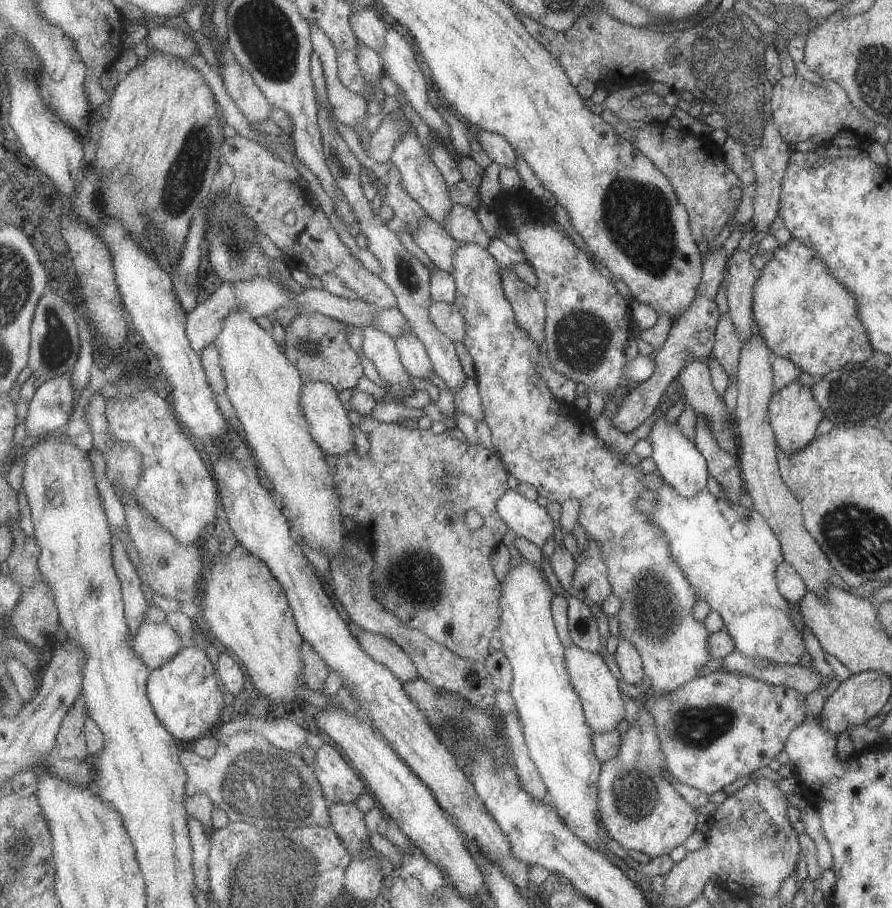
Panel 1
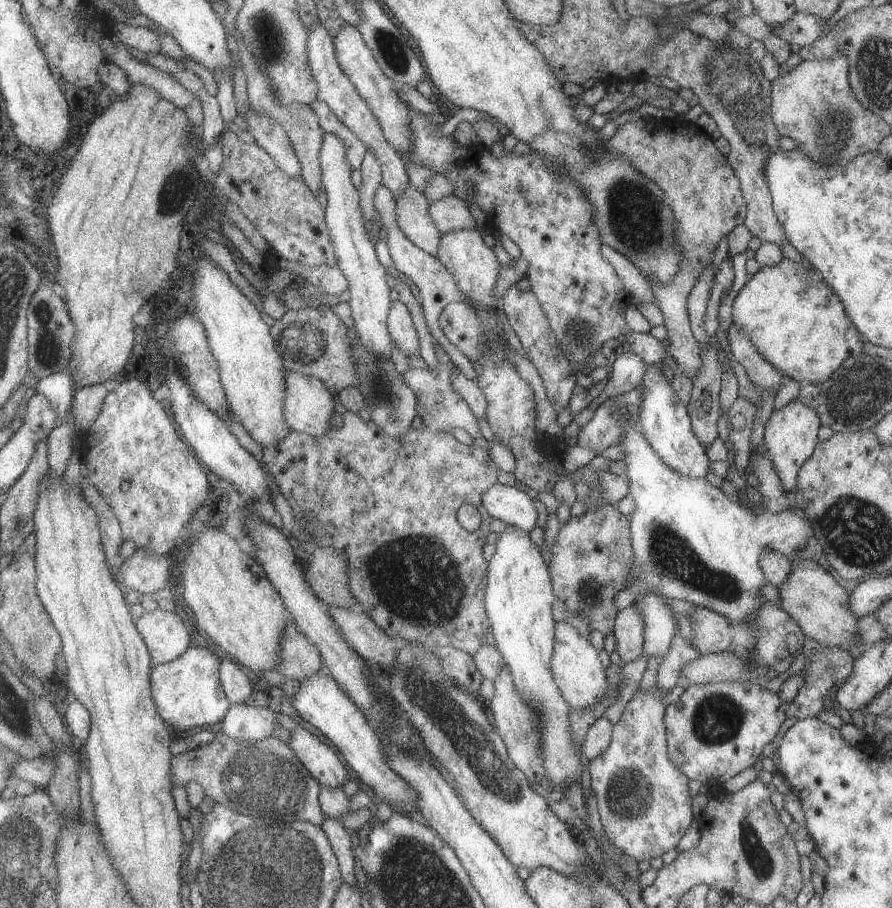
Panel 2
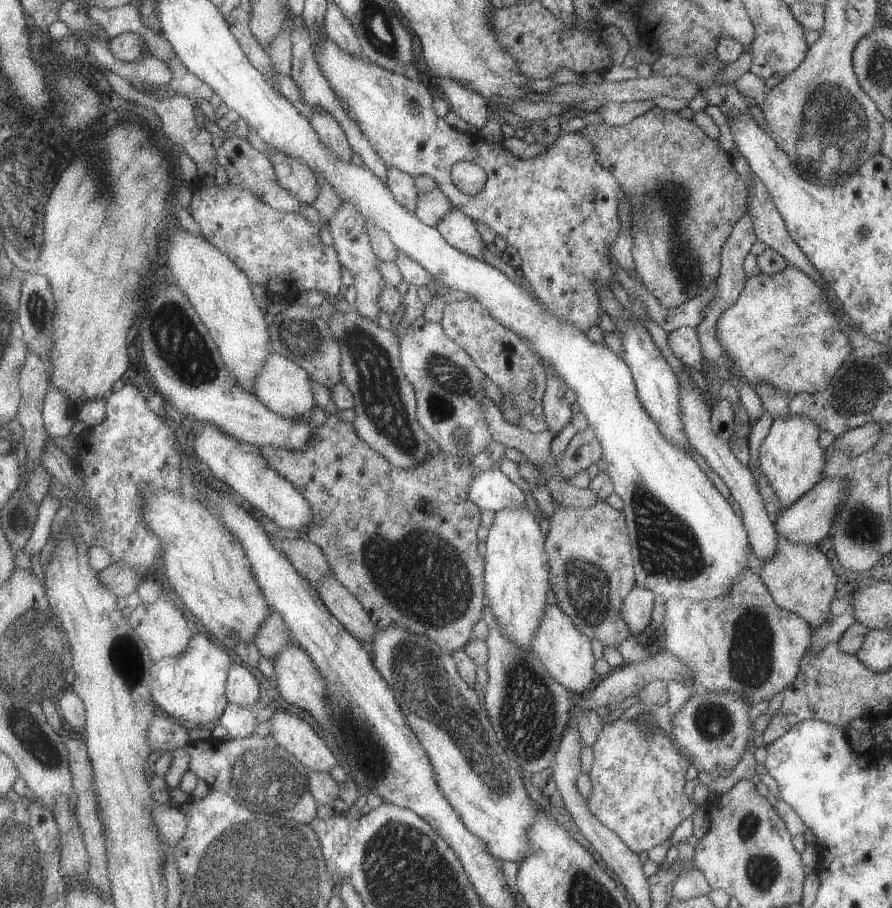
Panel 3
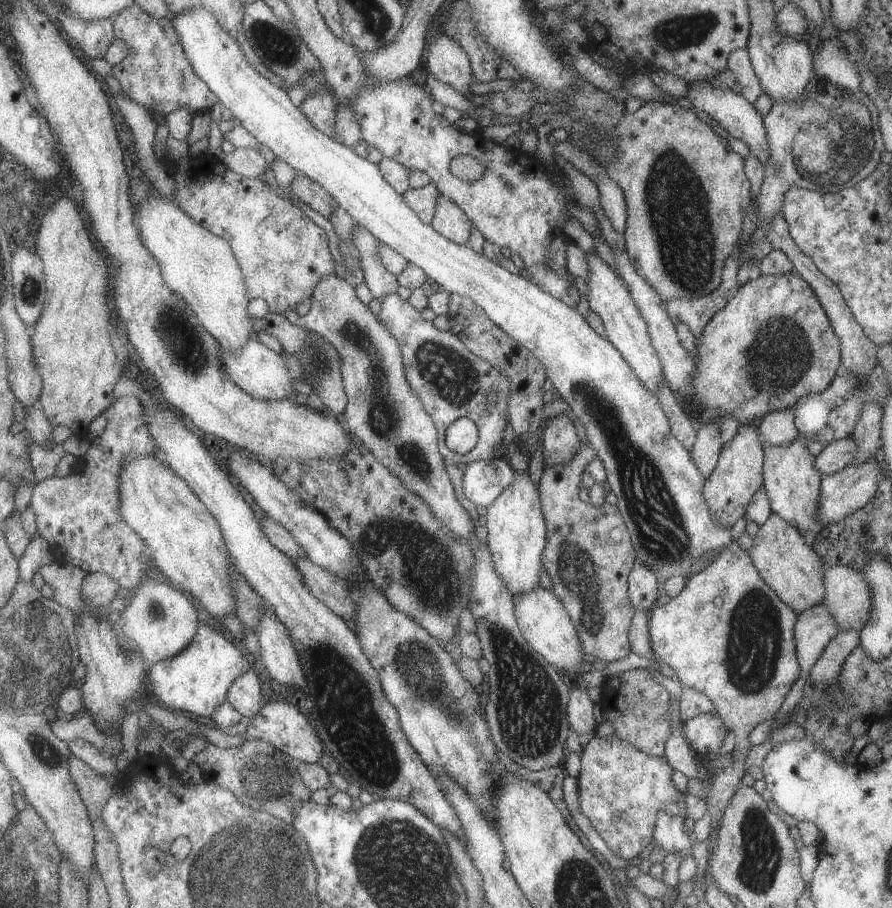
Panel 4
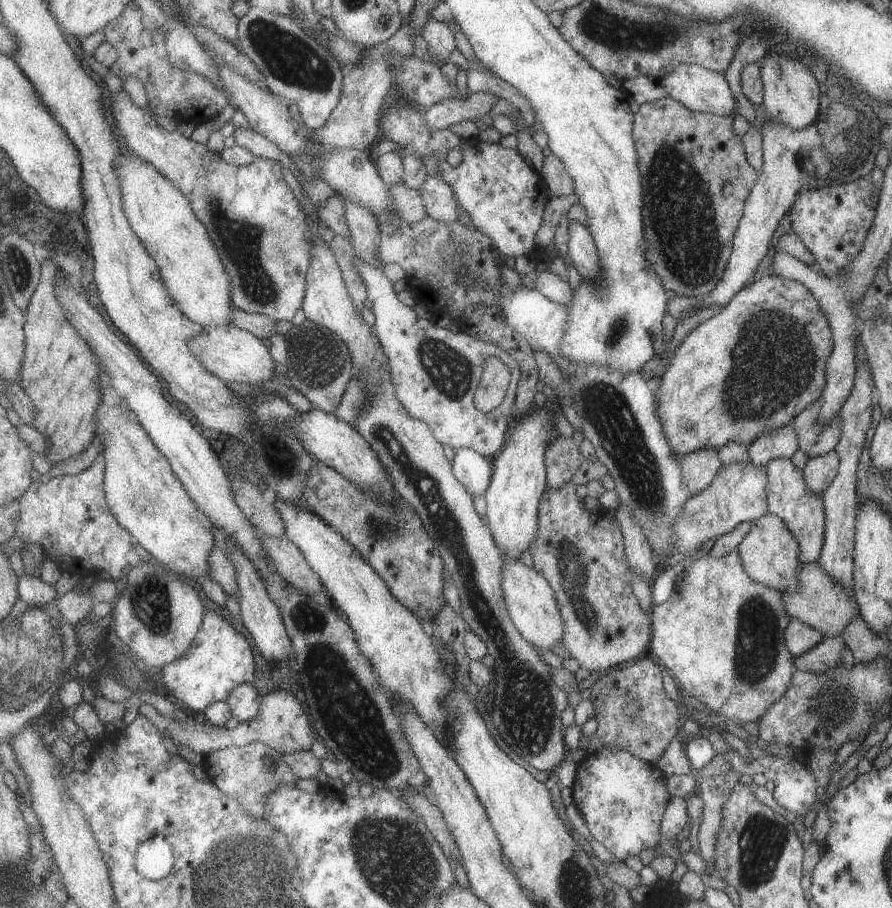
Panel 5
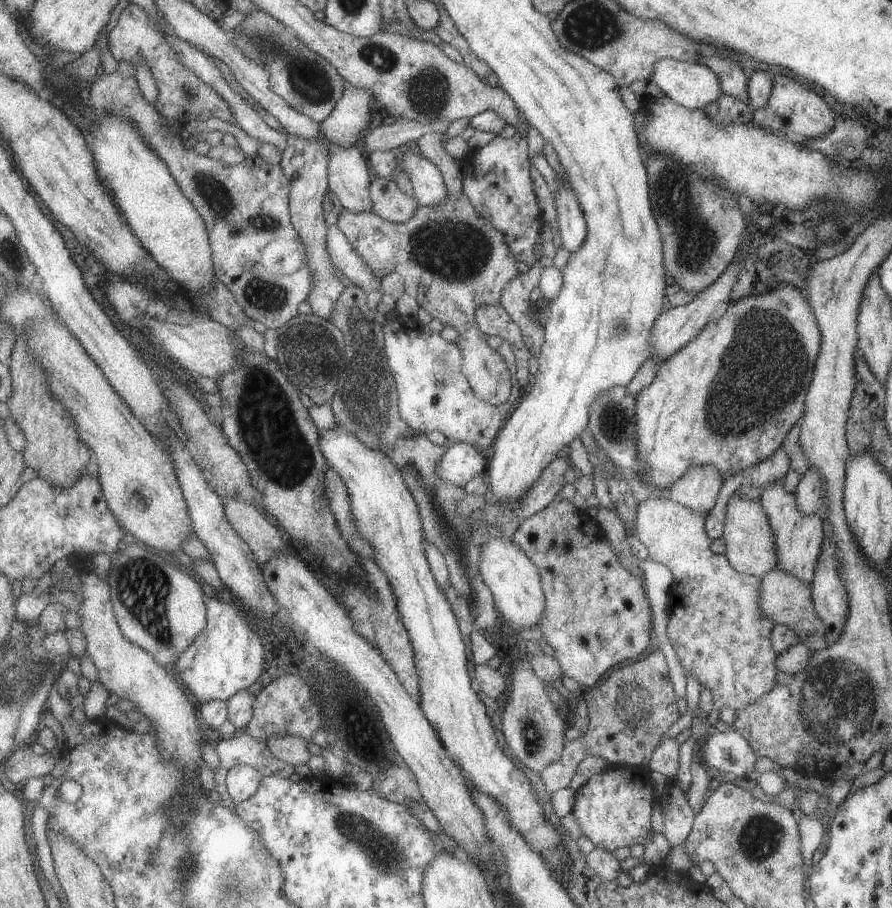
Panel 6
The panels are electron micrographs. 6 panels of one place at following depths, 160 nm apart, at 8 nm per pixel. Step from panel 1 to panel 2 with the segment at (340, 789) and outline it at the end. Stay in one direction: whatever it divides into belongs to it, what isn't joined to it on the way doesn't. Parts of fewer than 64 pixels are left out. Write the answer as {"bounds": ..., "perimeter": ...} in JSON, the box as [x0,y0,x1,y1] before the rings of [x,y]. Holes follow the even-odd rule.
{"bounds":[289,728,348,789],"perimeter":[[[295,728],[290,736],[289,748],[321,787],[335,789],[348,779],[339,756],[311,731]]]}

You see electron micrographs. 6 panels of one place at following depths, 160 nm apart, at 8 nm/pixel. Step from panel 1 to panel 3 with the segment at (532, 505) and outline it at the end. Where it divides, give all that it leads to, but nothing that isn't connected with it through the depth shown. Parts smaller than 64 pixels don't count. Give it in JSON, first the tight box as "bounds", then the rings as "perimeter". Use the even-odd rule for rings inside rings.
{"bounds":[467,465,526,511],"perimeter":[[[497,465],[489,470],[480,470],[469,482],[467,498],[480,511],[526,506],[525,494],[513,484]]]}

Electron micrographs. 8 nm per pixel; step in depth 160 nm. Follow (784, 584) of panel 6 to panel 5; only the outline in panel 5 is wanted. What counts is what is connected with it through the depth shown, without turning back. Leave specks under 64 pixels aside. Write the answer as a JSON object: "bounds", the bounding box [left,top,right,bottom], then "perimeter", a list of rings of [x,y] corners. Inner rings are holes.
{"bounds":[781,562,857,638],"perimeter":[[[817,562],[802,564],[800,566],[797,580],[799,580],[799,590],[797,592],[781,592],[781,604],[783,610],[790,619],[795,618],[803,624],[807,624],[811,629],[815,628],[821,638],[831,638],[841,635],[845,626],[857,616],[857,602],[854,594],[849,594],[841,584],[837,584]]]}

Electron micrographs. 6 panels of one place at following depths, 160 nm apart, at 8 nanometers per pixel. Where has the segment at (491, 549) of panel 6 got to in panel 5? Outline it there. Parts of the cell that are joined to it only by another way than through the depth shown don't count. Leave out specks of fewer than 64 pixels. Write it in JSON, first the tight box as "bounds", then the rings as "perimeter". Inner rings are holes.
{"bounds":[501,559,563,652],"perimeter":[[[502,559],[501,596],[509,620],[521,637],[539,652],[551,651],[555,644],[561,643],[561,634],[563,634],[563,622],[559,616],[553,590],[547,580],[533,567],[525,566],[519,560]]]}

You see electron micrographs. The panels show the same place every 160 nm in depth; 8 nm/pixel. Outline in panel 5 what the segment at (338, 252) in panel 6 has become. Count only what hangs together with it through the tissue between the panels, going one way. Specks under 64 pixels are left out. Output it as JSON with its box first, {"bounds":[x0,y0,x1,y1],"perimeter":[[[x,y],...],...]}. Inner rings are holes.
{"bounds":[353,254,520,458],"perimeter":[[[353,254],[353,270],[359,274],[371,301],[375,317],[374,334],[387,358],[389,380],[397,402],[405,414],[421,420],[433,438],[455,450],[467,448],[484,458],[494,458],[505,444],[507,430],[512,426],[512,406],[520,378],[517,362],[493,342],[483,342],[467,332],[450,332],[432,324],[432,319],[418,318],[411,307],[397,300],[392,283],[383,275],[382,268],[369,266]],[[497,355],[509,368],[510,382],[503,402],[490,412],[481,413],[474,406],[473,396],[481,377],[481,364],[487,356]]]}

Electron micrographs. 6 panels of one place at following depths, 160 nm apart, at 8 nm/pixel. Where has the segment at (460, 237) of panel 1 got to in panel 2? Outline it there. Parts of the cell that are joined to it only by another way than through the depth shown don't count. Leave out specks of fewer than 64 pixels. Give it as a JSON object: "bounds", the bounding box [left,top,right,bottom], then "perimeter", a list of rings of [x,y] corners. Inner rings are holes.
{"bounds":[428,194,478,234],"perimeter":[[[454,194],[428,203],[428,213],[441,234],[461,229],[478,230],[469,207]]]}

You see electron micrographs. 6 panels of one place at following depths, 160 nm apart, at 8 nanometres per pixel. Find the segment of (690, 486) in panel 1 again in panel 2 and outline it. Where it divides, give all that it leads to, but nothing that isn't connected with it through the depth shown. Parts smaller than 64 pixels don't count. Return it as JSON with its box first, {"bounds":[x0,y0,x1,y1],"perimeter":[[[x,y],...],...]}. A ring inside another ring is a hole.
{"bounds":[637,365,710,479],"perimeter":[[[647,365],[643,380],[637,388],[640,390],[642,402],[639,411],[640,433],[661,462],[673,472],[690,479],[703,478],[710,464],[705,455],[706,450],[693,434],[686,405],[679,401],[662,374],[661,369]]]}

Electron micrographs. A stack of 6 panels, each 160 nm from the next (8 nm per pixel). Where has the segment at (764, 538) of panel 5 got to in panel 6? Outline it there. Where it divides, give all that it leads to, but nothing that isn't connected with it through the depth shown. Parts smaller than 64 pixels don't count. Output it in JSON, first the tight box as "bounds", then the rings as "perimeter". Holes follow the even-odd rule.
{"bounds":[721,495,777,579],"perimeter":[[[734,495],[727,500],[721,539],[725,544],[723,555],[736,572],[761,579],[765,572],[774,569],[777,564],[773,534],[771,534],[767,516],[765,516],[759,500],[747,500],[747,498],[739,498]]]}

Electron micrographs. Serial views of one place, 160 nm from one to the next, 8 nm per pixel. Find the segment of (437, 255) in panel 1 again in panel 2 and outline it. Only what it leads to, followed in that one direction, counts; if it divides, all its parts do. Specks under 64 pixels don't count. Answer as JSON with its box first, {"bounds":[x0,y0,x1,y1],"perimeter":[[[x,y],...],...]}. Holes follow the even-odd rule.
{"bounds":[395,182,441,256],"perimeter":[[[409,182],[405,192],[395,201],[395,222],[405,238],[427,256],[436,255],[441,233],[428,213],[428,200]]]}

